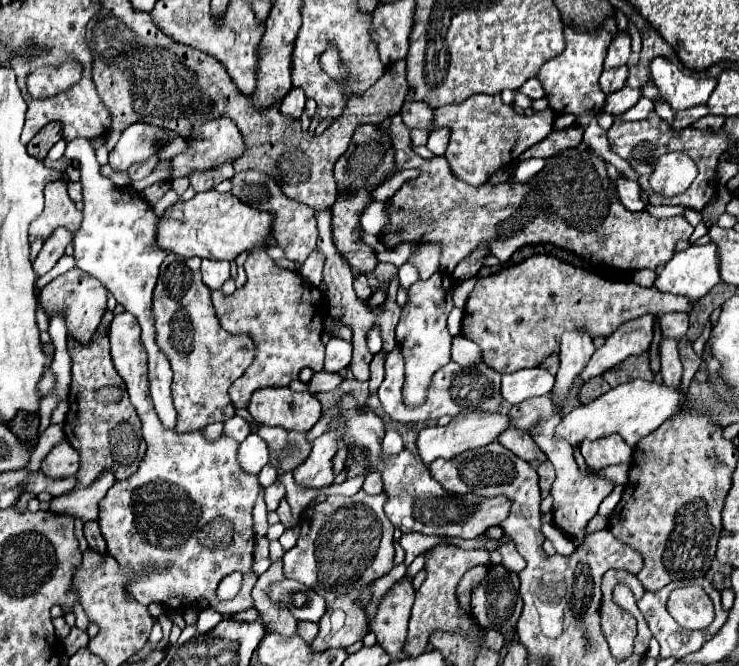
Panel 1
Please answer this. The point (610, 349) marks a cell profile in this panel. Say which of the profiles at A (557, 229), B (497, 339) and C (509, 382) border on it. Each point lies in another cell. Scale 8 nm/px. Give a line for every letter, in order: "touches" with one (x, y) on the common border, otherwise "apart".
A: apart
B: touches (629, 320)
C: apart

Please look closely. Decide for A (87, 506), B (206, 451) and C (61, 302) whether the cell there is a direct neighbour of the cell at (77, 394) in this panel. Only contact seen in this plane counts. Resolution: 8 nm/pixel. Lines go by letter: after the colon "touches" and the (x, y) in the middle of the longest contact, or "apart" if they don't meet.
A: touches (99, 474)
B: touches (123, 380)
C: touches (92, 335)

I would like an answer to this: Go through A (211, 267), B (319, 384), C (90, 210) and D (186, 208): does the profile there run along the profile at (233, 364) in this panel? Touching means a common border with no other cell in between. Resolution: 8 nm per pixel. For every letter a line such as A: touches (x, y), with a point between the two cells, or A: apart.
A: touches (201, 276)
B: apart
C: touches (160, 348)
D: touches (183, 256)

